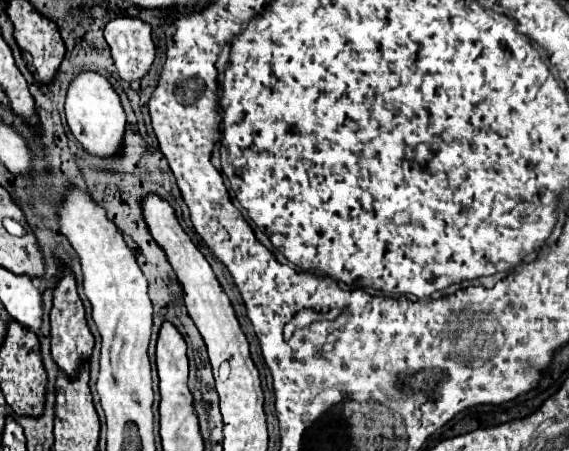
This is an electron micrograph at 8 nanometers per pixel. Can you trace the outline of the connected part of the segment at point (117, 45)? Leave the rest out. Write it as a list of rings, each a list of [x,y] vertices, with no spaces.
[[[115,17],[105,25],[103,37],[123,81],[131,83],[147,75],[155,61],[155,43],[149,23],[139,17]]]

